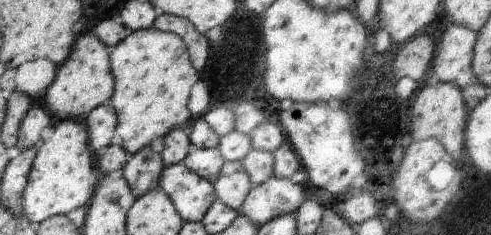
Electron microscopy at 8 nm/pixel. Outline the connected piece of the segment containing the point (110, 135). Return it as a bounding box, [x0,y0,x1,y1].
[86,102,118,153]

